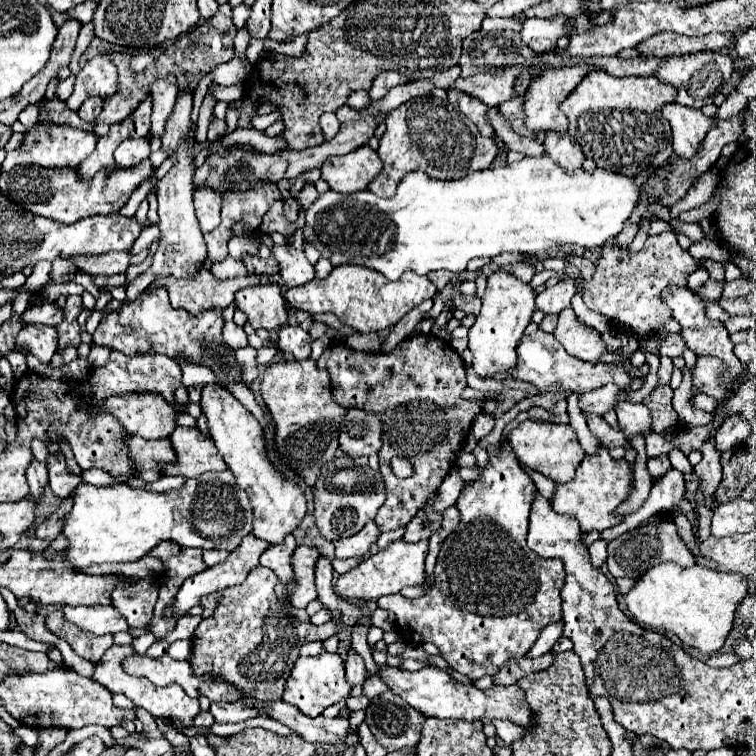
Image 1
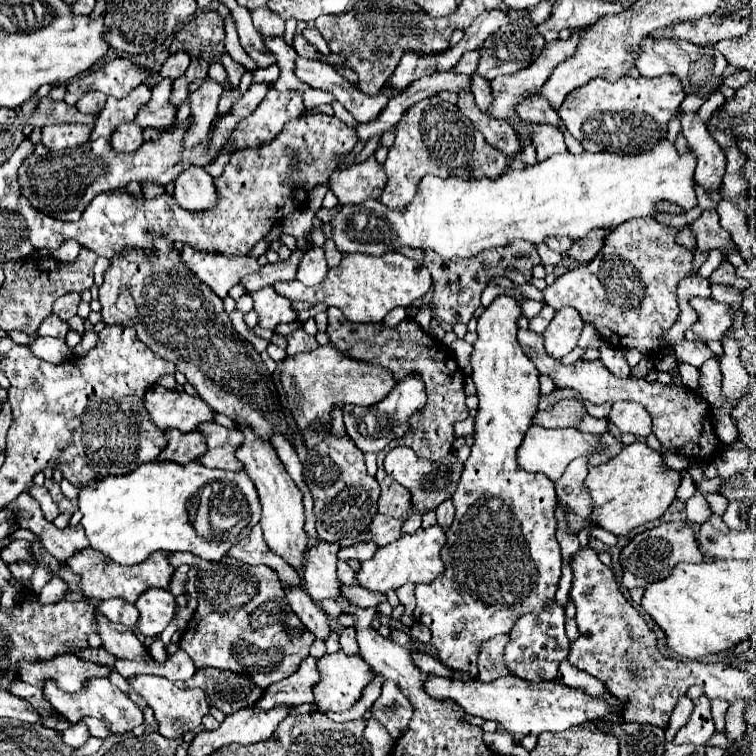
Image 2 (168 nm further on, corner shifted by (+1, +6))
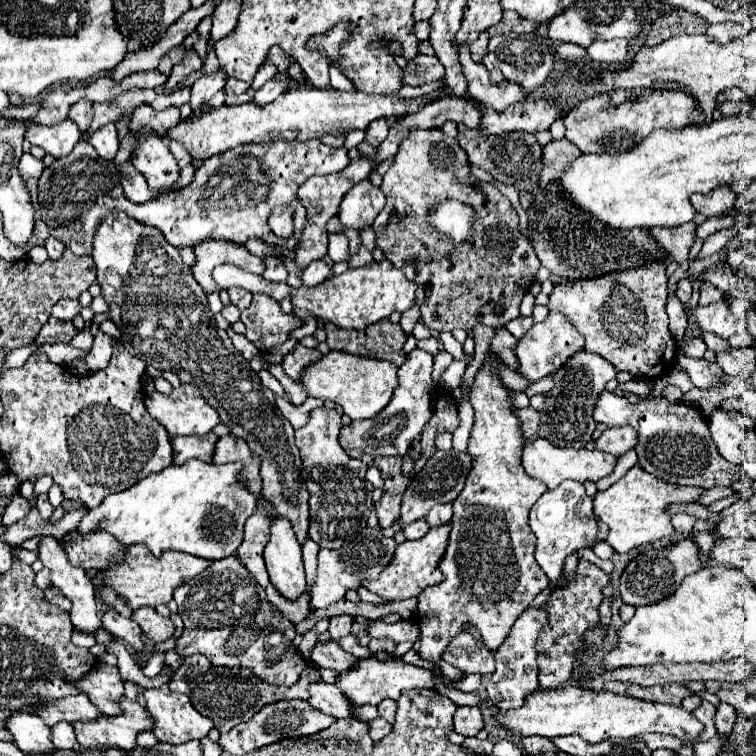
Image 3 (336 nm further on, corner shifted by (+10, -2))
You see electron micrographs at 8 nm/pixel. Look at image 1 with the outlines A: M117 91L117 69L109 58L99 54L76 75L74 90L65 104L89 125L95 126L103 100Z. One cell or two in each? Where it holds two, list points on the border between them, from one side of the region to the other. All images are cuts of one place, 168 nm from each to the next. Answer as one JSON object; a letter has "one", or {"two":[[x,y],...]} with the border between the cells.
{"A":{"two":[[102,100],[97,95],[89,96],[77,109],[78,111]]}}

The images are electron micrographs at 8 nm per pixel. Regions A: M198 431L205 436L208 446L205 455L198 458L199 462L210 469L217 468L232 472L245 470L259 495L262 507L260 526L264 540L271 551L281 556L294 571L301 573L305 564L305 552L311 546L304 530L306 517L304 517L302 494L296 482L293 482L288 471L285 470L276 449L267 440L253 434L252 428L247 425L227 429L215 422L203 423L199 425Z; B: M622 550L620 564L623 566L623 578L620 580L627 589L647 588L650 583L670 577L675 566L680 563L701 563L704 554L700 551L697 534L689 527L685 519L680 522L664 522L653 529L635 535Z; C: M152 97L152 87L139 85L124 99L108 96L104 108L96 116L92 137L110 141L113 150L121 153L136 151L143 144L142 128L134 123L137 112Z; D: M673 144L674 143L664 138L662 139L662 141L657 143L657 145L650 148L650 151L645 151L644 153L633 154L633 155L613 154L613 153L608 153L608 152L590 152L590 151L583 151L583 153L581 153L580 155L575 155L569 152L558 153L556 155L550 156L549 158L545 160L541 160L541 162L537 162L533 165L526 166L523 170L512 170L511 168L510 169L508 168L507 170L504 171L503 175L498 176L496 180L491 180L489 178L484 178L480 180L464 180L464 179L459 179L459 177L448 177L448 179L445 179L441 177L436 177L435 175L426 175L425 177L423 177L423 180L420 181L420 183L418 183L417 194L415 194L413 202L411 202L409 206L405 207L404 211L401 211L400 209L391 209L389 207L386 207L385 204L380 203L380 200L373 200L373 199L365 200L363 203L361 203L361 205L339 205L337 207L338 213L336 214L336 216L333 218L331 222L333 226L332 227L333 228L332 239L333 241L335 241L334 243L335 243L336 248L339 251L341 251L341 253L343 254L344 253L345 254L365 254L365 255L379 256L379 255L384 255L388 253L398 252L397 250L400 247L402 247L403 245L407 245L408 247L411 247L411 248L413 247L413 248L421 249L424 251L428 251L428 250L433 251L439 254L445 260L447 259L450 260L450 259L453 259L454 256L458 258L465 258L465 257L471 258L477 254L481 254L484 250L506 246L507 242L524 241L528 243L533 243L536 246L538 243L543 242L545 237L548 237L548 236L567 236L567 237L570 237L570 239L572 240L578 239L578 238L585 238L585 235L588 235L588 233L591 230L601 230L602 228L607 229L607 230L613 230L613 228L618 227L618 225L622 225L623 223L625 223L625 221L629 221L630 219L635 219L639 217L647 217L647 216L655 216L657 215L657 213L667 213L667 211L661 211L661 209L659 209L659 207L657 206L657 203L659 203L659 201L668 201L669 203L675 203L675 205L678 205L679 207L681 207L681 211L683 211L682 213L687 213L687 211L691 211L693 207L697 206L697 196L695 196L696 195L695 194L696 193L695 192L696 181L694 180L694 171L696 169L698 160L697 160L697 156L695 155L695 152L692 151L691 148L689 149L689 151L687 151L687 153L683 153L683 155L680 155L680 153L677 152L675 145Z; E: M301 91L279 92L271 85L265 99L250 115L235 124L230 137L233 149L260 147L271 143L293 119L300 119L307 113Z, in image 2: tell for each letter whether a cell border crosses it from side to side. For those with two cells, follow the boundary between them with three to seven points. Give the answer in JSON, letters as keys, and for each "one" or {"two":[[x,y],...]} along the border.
{"A":{"two":[[239,427],[242,441],[241,446],[235,451],[235,456],[244,469]]},"B":"one","C":{"two":[[133,122],[123,121],[111,133],[110,140]]},"D":"one","E":"one"}

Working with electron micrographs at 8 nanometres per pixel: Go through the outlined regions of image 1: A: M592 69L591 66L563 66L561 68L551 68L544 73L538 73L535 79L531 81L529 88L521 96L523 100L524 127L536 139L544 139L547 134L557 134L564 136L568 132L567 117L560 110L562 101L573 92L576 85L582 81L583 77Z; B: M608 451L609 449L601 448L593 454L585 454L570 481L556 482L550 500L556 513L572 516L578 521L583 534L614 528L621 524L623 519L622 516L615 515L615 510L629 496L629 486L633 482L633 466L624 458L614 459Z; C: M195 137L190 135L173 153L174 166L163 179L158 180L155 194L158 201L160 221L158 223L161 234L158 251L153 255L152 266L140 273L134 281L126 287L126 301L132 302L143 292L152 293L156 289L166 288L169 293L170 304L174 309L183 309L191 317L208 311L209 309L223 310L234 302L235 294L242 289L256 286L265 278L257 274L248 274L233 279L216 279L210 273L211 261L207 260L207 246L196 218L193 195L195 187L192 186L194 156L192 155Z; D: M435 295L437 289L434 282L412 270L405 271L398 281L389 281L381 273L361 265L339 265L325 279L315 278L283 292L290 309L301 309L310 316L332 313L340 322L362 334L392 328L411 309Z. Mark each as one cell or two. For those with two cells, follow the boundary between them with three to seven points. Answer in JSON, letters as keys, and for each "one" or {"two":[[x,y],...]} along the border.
{"A":"one","B":"one","C":{"two":[[206,259],[192,276],[163,276],[155,279],[145,291]]},"D":"one"}

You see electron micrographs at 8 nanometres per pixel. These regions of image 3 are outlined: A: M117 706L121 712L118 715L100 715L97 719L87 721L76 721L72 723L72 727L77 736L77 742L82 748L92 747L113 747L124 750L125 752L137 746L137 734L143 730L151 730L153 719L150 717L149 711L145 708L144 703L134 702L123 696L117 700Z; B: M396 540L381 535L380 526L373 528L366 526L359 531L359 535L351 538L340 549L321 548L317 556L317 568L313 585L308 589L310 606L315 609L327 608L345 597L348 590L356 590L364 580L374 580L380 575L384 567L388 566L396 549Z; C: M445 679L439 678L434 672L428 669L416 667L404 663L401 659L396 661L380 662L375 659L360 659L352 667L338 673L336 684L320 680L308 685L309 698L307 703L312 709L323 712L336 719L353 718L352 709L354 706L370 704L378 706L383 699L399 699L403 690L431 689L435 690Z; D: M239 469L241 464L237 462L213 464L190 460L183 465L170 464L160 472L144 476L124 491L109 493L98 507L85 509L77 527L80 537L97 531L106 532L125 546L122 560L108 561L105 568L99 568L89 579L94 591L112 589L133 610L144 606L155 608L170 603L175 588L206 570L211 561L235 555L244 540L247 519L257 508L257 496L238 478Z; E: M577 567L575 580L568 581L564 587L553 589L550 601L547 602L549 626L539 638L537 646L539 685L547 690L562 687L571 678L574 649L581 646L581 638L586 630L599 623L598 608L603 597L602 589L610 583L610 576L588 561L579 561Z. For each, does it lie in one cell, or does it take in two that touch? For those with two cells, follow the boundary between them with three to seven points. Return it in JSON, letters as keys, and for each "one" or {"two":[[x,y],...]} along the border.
{"A":"one","B":"one","C":{"two":[[335,684],[343,695],[353,706]]},"D":{"two":[[125,546],[139,543],[157,557],[166,550],[171,549],[193,554],[210,562]]},"E":"one"}

